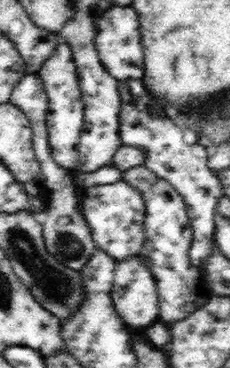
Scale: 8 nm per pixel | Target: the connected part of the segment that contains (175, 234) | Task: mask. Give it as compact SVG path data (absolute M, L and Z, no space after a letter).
M145 166L123 172L123 180L141 192L145 202L145 243L138 255L157 282L159 296L159 320L167 326L187 319L190 314L210 304L210 289L206 286L202 268L192 264L190 247L193 230L187 206L182 195L166 180Z

